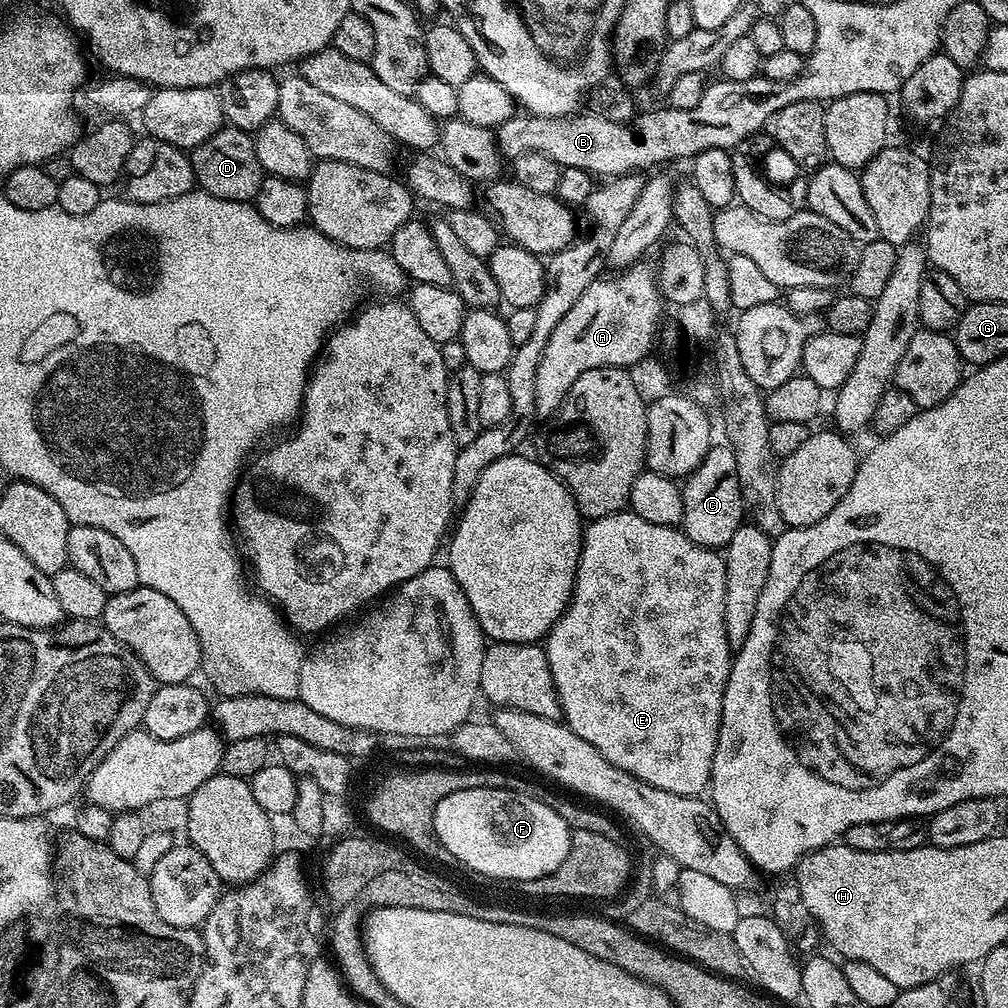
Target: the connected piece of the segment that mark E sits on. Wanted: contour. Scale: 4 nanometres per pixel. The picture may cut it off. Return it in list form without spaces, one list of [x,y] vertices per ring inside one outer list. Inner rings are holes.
[[[630,510],[606,514],[591,521],[582,532],[572,601],[560,615],[560,621],[548,633],[546,651],[550,674],[560,699],[563,723],[574,730],[578,738],[586,738],[586,742],[590,742],[590,746],[594,746],[594,750],[606,758],[606,762],[650,786],[658,786],[658,790],[670,790],[670,794],[700,796],[703,788],[705,791],[709,787],[714,750],[718,746],[722,698],[734,659],[734,650],[726,638],[726,566],[719,551],[698,546],[698,542],[690,542],[679,527],[654,526],[654,522],[646,522],[646,518],[638,518],[638,514]]]

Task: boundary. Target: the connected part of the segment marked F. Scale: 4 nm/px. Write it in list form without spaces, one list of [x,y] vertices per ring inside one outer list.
[[[470,789],[461,790],[456,794],[449,794],[442,801],[438,802],[437,808],[433,812],[434,830],[446,850],[450,850],[453,861],[458,865],[465,864],[472,872],[477,872],[480,876],[489,876],[492,880],[517,880],[523,882],[526,880],[537,880],[543,876],[549,876],[566,859],[566,854],[570,850],[572,841],[572,832],[568,824],[553,810],[551,803],[536,799],[535,795],[524,795],[522,793],[512,792],[509,789]]]

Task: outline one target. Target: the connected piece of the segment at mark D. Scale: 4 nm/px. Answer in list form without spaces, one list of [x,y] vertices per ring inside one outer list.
[[[225,126],[218,129],[206,142],[191,149],[190,159],[197,185],[219,200],[251,201],[258,194],[258,186],[262,186],[266,175],[258,162],[255,139],[241,128]]]

